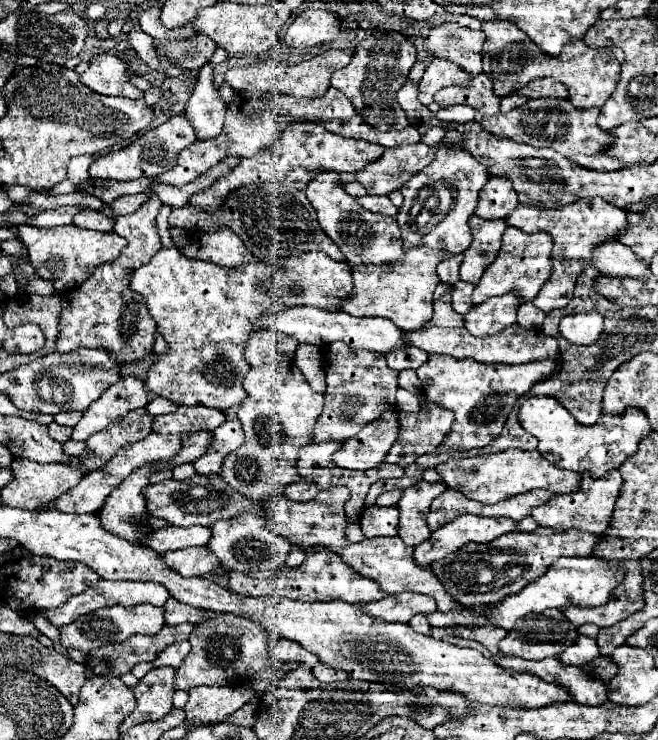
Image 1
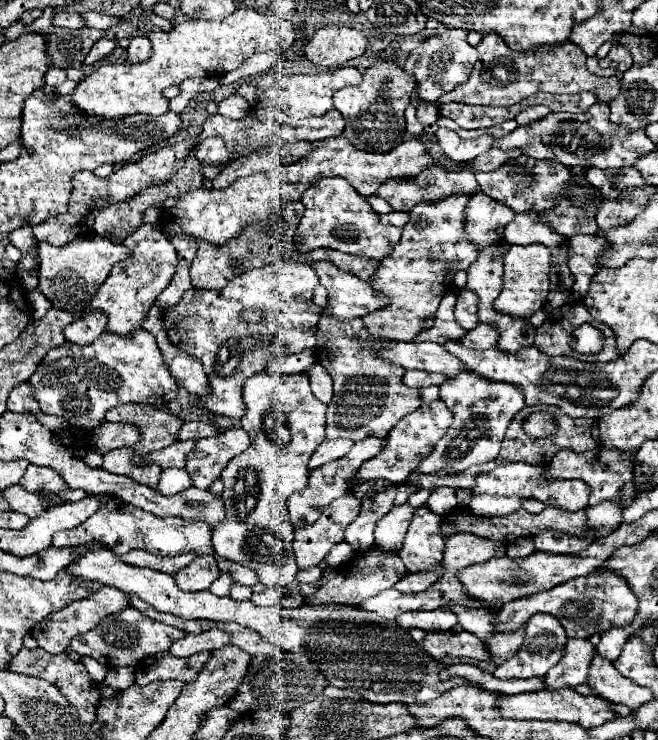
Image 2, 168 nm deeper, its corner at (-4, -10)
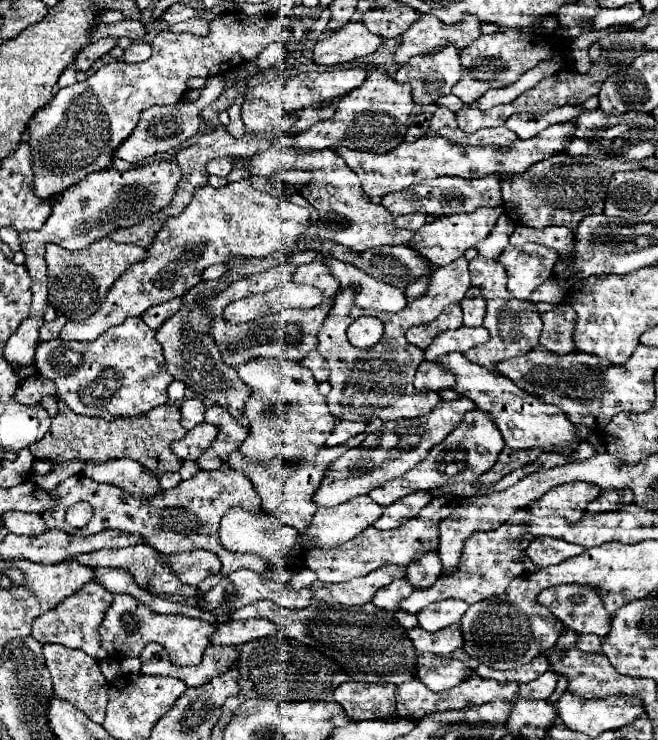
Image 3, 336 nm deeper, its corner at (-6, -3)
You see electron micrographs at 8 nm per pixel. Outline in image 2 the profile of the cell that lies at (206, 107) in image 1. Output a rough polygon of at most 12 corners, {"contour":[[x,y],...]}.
{"contour":[[220,136],[204,140],[194,156],[206,164],[226,164],[230,152]]}

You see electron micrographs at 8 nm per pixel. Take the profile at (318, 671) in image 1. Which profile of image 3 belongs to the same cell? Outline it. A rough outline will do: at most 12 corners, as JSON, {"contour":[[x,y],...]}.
{"contour":[[342,683],[334,701],[356,719],[396,709],[392,683]]}

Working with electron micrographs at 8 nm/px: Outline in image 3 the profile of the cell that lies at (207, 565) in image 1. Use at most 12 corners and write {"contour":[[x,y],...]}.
{"contour":[[212,551],[164,557],[184,585],[220,573]]}

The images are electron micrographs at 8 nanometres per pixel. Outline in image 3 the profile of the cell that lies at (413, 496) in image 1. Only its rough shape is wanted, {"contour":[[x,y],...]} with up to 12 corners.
{"contour":[[422,553],[406,569],[414,589],[434,585],[442,573],[440,553]]}

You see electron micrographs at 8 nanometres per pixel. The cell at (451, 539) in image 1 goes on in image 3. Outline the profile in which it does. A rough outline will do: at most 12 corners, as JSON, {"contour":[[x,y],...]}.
{"contour":[[406,577],[380,589],[376,607],[396,611],[400,601],[414,591]]}

